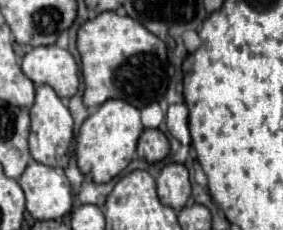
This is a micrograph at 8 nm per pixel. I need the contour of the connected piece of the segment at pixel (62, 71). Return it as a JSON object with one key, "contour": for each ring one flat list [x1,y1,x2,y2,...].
{"contour":[[58,45,34,47,22,59,24,75,36,85,50,85,58,97,72,97,78,91,78,67,74,57]]}

